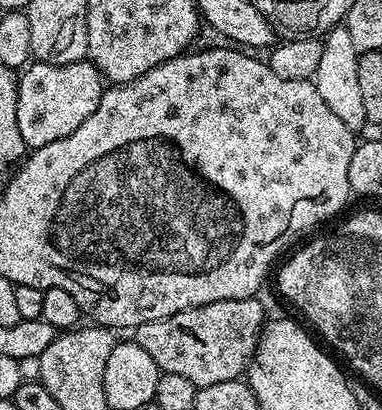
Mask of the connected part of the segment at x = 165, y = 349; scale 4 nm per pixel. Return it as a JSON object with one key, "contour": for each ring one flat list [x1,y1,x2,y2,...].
{"contour":[[253,296,192,307,168,319,144,323,133,330,132,337,152,355,161,372,185,375,199,387,237,381,253,362,258,339,268,321,266,309,258,300]]}

